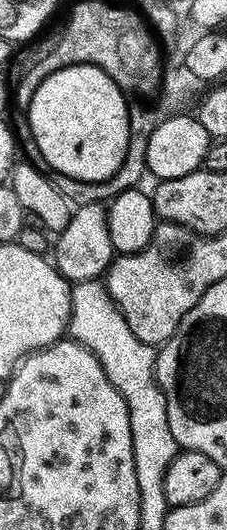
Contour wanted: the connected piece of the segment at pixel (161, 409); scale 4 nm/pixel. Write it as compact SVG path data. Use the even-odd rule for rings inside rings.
M109 312L109 320L99 320L99 322L72 322L68 321L67 330L70 337L76 343L83 344L90 349L92 353L98 358L99 364L106 372L111 385L121 394L126 400L126 406L131 411L131 445L137 450L142 449L142 444L152 444L153 447L159 448L163 444L163 449L160 450L156 456L146 456L143 450L136 451L135 454L135 473L137 474L137 482L140 489L147 490L147 488L155 488L155 490L162 489L163 479L167 473L167 467L173 462L175 457L177 445L173 434L169 430L169 422L167 421L167 399L165 398L162 389L155 379L155 357L157 355L156 349L149 344L141 343L132 330L125 323L123 313L111 314Z

